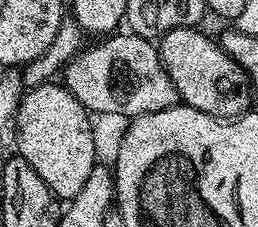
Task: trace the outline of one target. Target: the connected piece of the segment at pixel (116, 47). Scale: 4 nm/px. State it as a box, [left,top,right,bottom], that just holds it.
[63,34,179,118]

